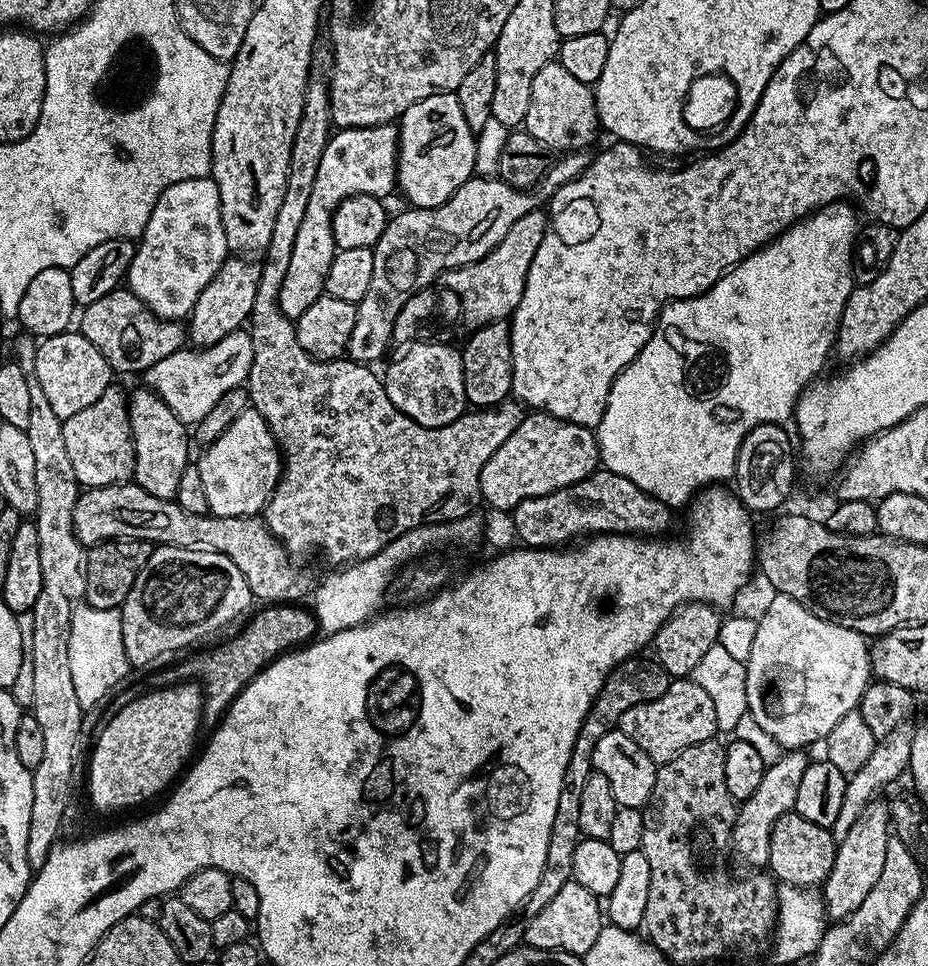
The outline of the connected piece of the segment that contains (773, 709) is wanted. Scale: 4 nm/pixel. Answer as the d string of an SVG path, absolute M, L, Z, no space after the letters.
M779 594L773 597L756 620L754 646L744 666L748 716L774 743L781 744L781 749L804 750L807 744L824 742L843 715L858 708L873 675L870 644L859 632L818 618L794 598Z

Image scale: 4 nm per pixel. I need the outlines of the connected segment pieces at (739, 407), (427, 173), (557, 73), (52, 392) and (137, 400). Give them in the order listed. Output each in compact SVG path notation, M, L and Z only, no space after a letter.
M837 202L834 204L824 204L816 211L812 212L808 216L805 216L803 220L797 220L796 223L792 224L781 236L777 236L775 240L771 240L769 244L759 248L756 252L751 252L747 258L740 261L739 264L735 264L734 267L728 269L723 276L720 277L719 282L715 284L710 290L706 290L701 296L691 296L689 300L674 300L665 303L663 307L659 309L658 315L655 317L656 325L652 328L652 333L647 333L646 339L640 345L640 352L638 355L630 361L626 367L616 376L615 382L612 384L612 389L608 395L608 405L604 411L604 417L600 423L600 427L595 429L596 443L600 445L600 464L603 465L607 471L613 472L614 474L622 474L622 478L630 478L630 482L634 482L634 486L638 486L638 490L642 490L646 494L650 494L654 498L658 498L661 502L668 505L673 510L679 510L680 507L683 509L685 505L689 503L695 497L696 493L709 487L719 485L721 482L728 482L733 479L736 475L736 459L738 458L738 450L742 446L742 438L746 438L746 434L754 426L759 424L779 424L787 421L793 415L796 402L800 398L801 392L812 383L813 380L817 379L821 375L820 367L828 360L828 352L833 351L836 343L836 328L840 325L840 319L842 318L842 310L844 309L844 303L850 298L852 289L854 287L854 281L852 281L852 268L854 264L854 245L857 243L858 235L856 231L860 228L860 220L856 217L857 209L851 208L851 203L848 202Z
M439 92L430 98L422 98L422 102L414 102L414 106L407 108L400 117L398 131L400 153L396 159L396 179L399 191L404 191L411 207L433 208L445 204L458 186L472 179L476 172L476 136L470 126L466 126L466 114L462 114L455 92Z
M559 62L542 66L542 70L534 74L534 86L530 86L530 110L526 110L522 128L556 154L587 149L587 144L598 133L593 89L578 82Z
M69 330L62 334L43 337L36 345L34 360L38 374L38 386L42 386L42 394L46 394L46 402L50 402L54 414L60 420L70 418L70 414L78 414L78 410L86 410L113 383L112 367L102 358L98 346L90 342L78 330Z
M139 386L128 396L128 421L132 427L132 441L136 455L135 483L146 490L146 494L154 494L154 498L175 500L178 482L182 482L182 474L190 466L188 460L189 429L158 398L158 394L147 386Z

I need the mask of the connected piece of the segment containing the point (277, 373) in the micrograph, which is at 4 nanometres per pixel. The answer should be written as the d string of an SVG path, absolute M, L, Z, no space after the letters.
M316 70L308 77L302 118L290 150L286 194L282 194L282 206L274 217L274 231L270 233L268 247L262 253L258 294L254 294L254 306L248 316L247 327L252 333L254 358L250 362L246 387L251 407L268 423L282 457L280 481L264 505L264 525L293 558L320 555L325 556L332 566L347 566L378 554L378 550L394 542L394 538L423 524L445 524L448 520L473 515L477 511L476 503L479 505L482 500L482 466L486 466L486 462L490 462L490 454L494 454L494 450L498 450L498 446L502 446L502 442L518 430L526 408L509 398L492 408L465 411L464 415L446 426L423 428L402 414L394 402L390 402L384 389L385 381L379 380L369 365L351 358L319 360L302 350L296 337L295 323L288 320L278 306L278 290L282 290L282 281L290 266L294 237L306 215L322 150L326 150L328 137L333 131L328 76Z

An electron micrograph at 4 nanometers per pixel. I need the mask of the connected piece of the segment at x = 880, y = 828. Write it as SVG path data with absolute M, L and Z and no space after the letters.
M883 798L871 800L858 814L854 826L850 826L850 834L842 838L836 845L836 857L830 874L822 885L824 911L829 921L845 920L862 902L866 894L874 890L874 882L882 875L882 866L886 863L886 846L890 839L892 813L889 801Z

